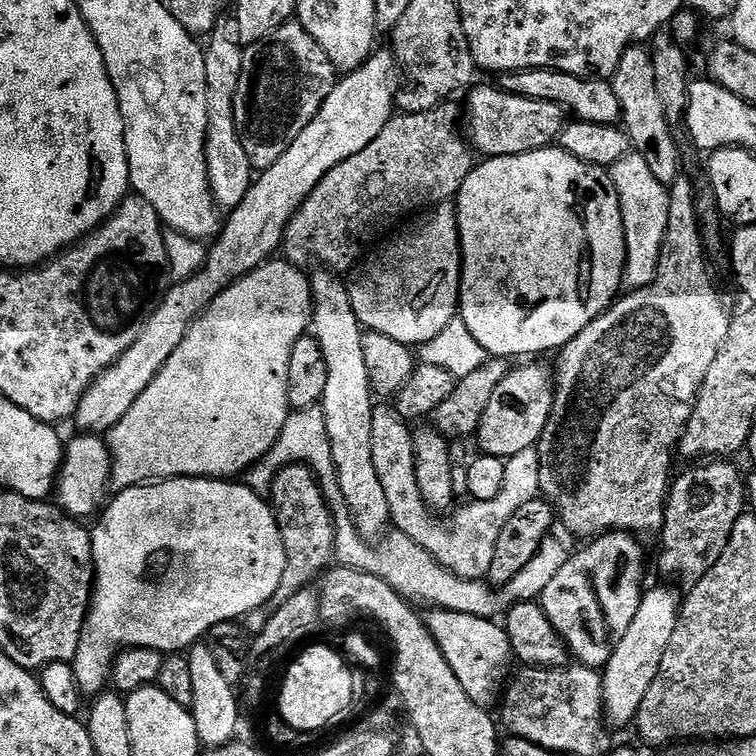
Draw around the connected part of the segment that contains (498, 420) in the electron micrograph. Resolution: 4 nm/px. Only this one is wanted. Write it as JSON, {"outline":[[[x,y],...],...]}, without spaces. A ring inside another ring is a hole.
{"outline":[[[524,362],[521,368],[508,371],[506,378],[498,382],[494,394],[490,394],[490,402],[483,404],[474,433],[475,439],[480,439],[479,451],[483,455],[507,458],[539,445],[554,406],[556,386],[549,365],[547,368],[544,364],[532,363],[536,362]]]}

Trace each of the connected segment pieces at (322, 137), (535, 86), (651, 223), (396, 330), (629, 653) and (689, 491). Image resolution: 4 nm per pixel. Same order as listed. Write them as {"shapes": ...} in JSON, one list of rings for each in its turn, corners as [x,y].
{"shapes":[[[[373,51],[362,67],[337,79],[332,93],[324,99],[310,126],[306,126],[306,130],[294,138],[286,154],[282,154],[274,166],[263,169],[253,179],[243,202],[227,213],[222,231],[207,249],[207,259],[200,271],[187,280],[173,283],[173,288],[169,287],[163,293],[134,346],[130,346],[117,364],[111,364],[89,386],[74,417],[75,423],[84,427],[81,429],[92,434],[104,434],[112,429],[126,413],[132,411],[142,390],[150,386],[174,350],[178,350],[192,321],[222,296],[230,285],[279,253],[276,251],[280,244],[282,248],[285,243],[288,223],[296,217],[297,210],[306,202],[314,186],[318,186],[318,182],[322,182],[324,175],[334,170],[334,166],[346,162],[346,158],[354,158],[358,150],[366,150],[366,146],[370,146],[370,142],[382,134],[386,122],[394,115],[396,90],[391,51]]],[[[528,68],[524,72],[506,72],[499,77],[499,87],[510,94],[526,98],[538,98],[538,102],[554,102],[572,113],[577,120],[616,124],[621,119],[620,100],[614,94],[611,83],[604,78],[571,76],[553,68]]],[[[636,151],[623,156],[610,170],[614,190],[618,190],[618,202],[622,210],[622,222],[626,234],[626,262],[624,263],[623,287],[628,290],[645,288],[654,282],[662,242],[668,225],[668,188],[654,178],[646,158]]],[[[440,206],[429,216],[432,217],[422,221],[413,230],[412,244],[407,244],[404,240],[392,240],[377,256],[369,255],[359,265],[355,273],[356,281],[351,281],[348,289],[354,302],[354,314],[369,333],[377,332],[394,338],[394,342],[409,346],[425,344],[438,334],[442,334],[442,330],[446,330],[446,326],[457,315],[460,302],[462,249],[460,227],[456,225],[455,211],[451,207]]],[[[652,588],[649,592],[647,589],[641,595],[640,609],[634,614],[634,622],[630,622],[630,630],[622,634],[610,662],[602,669],[604,710],[613,725],[631,725],[635,721],[642,698],[646,698],[646,690],[650,690],[650,682],[658,678],[658,666],[662,666],[666,646],[670,646],[670,638],[674,638],[681,603],[681,597],[676,597],[668,588]]],[[[708,458],[703,462],[692,462],[688,469],[671,481],[668,498],[664,506],[664,526],[658,539],[664,549],[660,552],[660,568],[668,576],[681,576],[688,586],[696,584],[722,558],[734,530],[734,522],[746,512],[746,476],[732,465],[728,458]]]]}

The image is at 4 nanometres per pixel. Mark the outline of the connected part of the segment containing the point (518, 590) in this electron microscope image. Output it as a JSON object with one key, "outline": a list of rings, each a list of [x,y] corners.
{"outline":[[[318,406],[295,409],[289,415],[286,426],[282,426],[282,434],[274,442],[274,446],[258,463],[252,465],[246,473],[248,487],[261,494],[267,493],[272,486],[272,479],[276,477],[287,464],[306,464],[316,474],[324,496],[328,499],[328,507],[332,510],[332,517],[336,519],[336,550],[335,559],[345,568],[357,568],[363,572],[374,574],[382,578],[395,590],[397,594],[413,601],[425,600],[437,609],[445,612],[460,614],[474,614],[478,618],[496,620],[509,612],[515,604],[532,602],[539,597],[544,587],[545,577],[535,572],[535,567],[522,569],[516,577],[506,585],[493,587],[487,579],[467,580],[454,574],[449,568],[444,568],[430,553],[414,538],[392,530],[371,548],[369,541],[361,536],[356,528],[356,521],[352,519],[340,489],[340,482],[336,477],[334,458],[330,450],[330,438],[326,434],[326,418],[324,411]]]}

